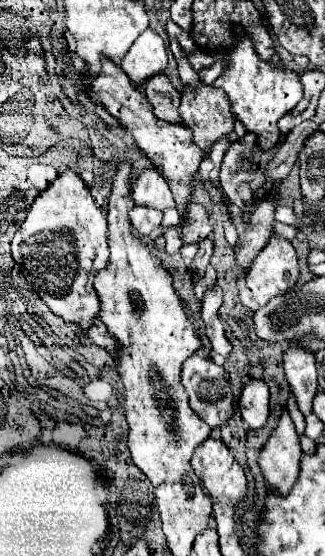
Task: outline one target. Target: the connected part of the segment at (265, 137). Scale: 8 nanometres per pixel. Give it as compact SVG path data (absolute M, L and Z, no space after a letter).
M232 24L230 32L232 32L234 46L216 48L214 52L210 52L214 60L226 64L222 76L214 82L214 86L226 92L232 106L232 114L246 126L246 130L258 134L258 142L264 148L270 148L278 142L276 122L288 110L292 110L304 96L300 74L298 70L286 66L284 62L280 62L280 66L274 68L272 60L258 58L258 52L254 50L254 42L250 40L248 32L242 30L240 24Z

